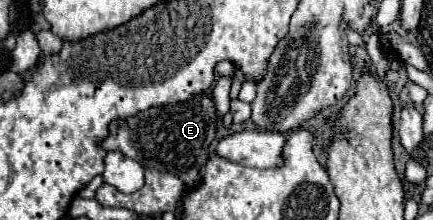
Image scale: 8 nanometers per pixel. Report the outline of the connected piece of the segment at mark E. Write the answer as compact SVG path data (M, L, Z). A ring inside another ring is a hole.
M207 94L195 96L185 104L149 108L149 112L141 112L129 120L117 120L117 124L113 124L113 136L109 136L101 146L105 150L121 150L145 168L175 174L185 182L185 186L197 186L201 182L201 168L209 158L209 144L215 138L217 116L219 114Z

